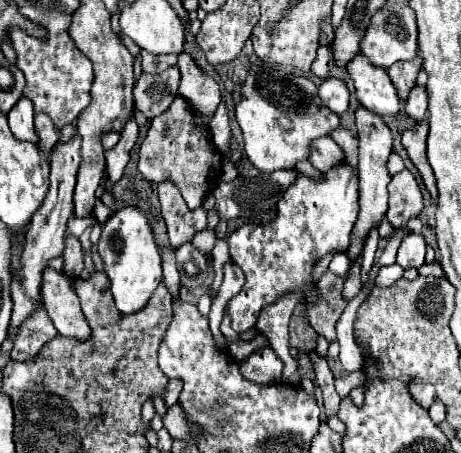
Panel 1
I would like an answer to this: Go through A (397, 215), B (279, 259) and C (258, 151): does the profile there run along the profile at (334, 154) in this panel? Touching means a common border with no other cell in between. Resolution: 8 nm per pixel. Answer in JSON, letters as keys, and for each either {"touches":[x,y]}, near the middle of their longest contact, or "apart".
{"A":"apart","B":{"touches":[334,165]},"C":{"touches":[312,141]}}

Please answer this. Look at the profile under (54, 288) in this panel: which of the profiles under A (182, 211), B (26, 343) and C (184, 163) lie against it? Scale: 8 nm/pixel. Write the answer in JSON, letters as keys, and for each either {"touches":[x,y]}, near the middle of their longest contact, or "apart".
{"A":"apart","B":{"touches":[49,318]},"C":"apart"}

